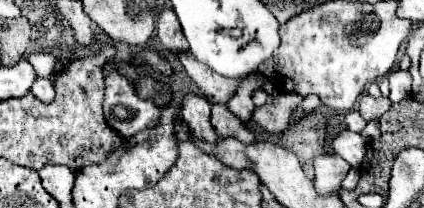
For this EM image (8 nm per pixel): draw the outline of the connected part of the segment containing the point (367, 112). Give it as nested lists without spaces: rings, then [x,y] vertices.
[[[368,94],[358,100],[358,112],[362,114],[362,118],[366,122],[380,120],[388,112],[390,106],[392,106],[392,102],[388,98],[372,98]]]

